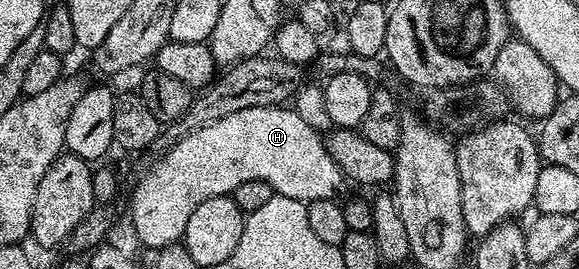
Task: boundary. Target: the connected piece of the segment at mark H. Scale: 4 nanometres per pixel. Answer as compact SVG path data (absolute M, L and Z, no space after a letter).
M294 107L242 109L207 124L203 129L181 138L171 150L154 161L155 165L135 184L129 197L129 217L135 236L150 250L158 250L182 241L189 217L201 202L234 193L241 182L265 182L276 196L310 202L336 199L345 185L343 171L333 162L324 137L295 112Z

